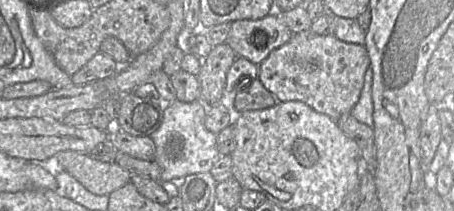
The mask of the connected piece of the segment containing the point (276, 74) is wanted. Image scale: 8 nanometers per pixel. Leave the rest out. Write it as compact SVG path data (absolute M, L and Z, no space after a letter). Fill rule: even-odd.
M310 30L293 34L284 45L276 48L258 65L258 78L263 86L272 93L277 102L301 101L319 113L328 115L335 121L351 110L359 100L364 76L370 66L365 45L347 43L334 34L318 35Z

